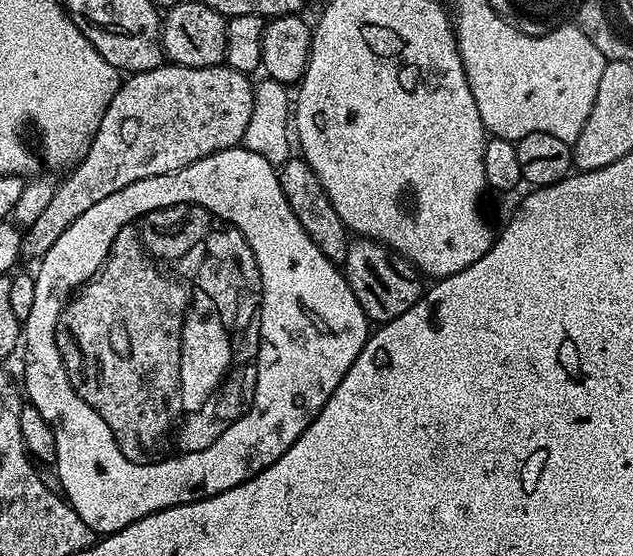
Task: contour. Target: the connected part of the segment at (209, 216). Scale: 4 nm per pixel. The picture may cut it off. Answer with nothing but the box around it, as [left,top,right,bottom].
[23,147,371,535]

